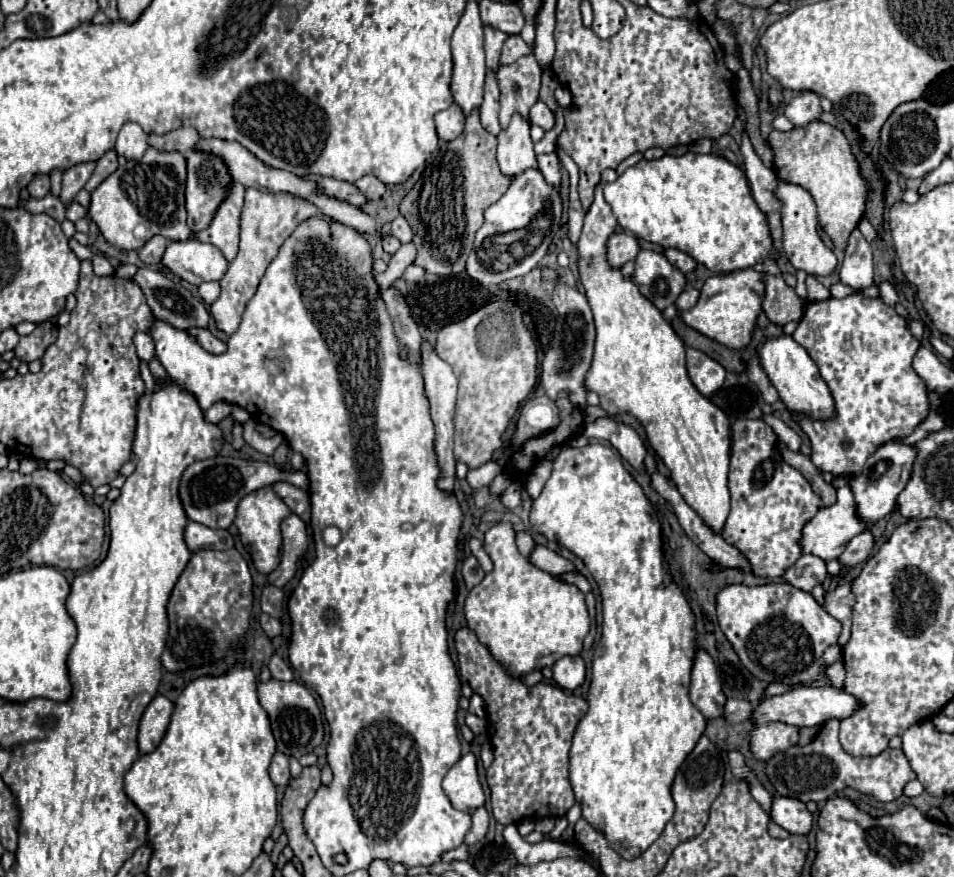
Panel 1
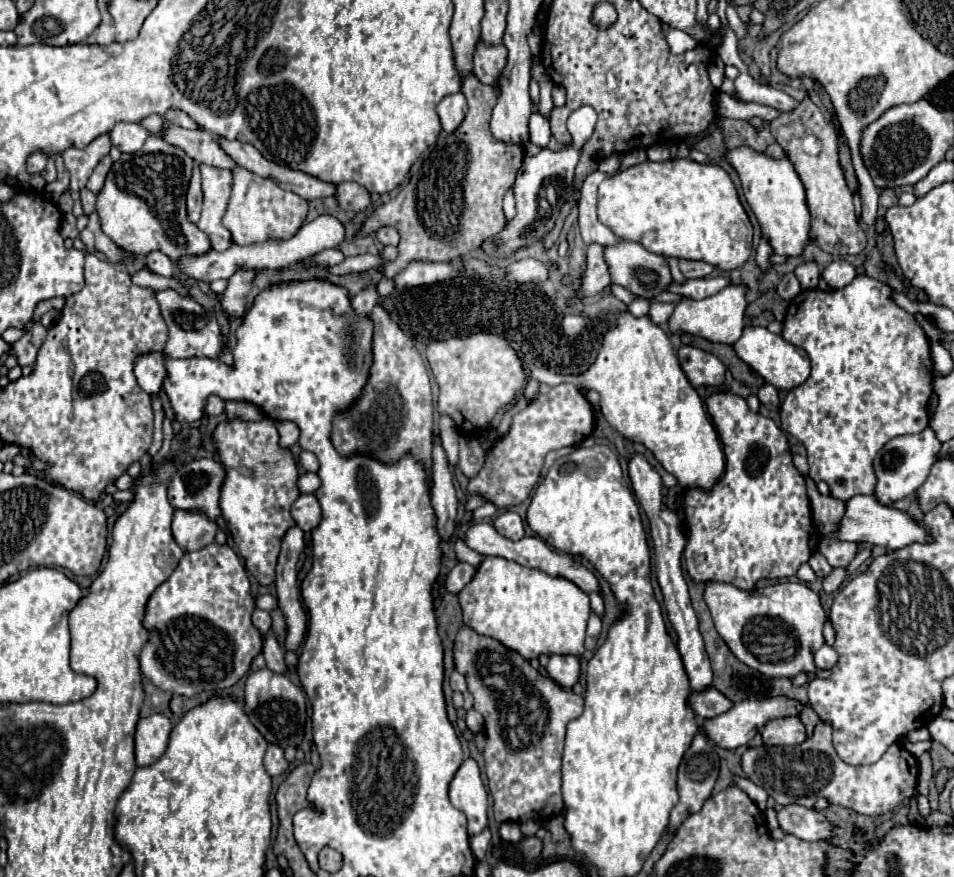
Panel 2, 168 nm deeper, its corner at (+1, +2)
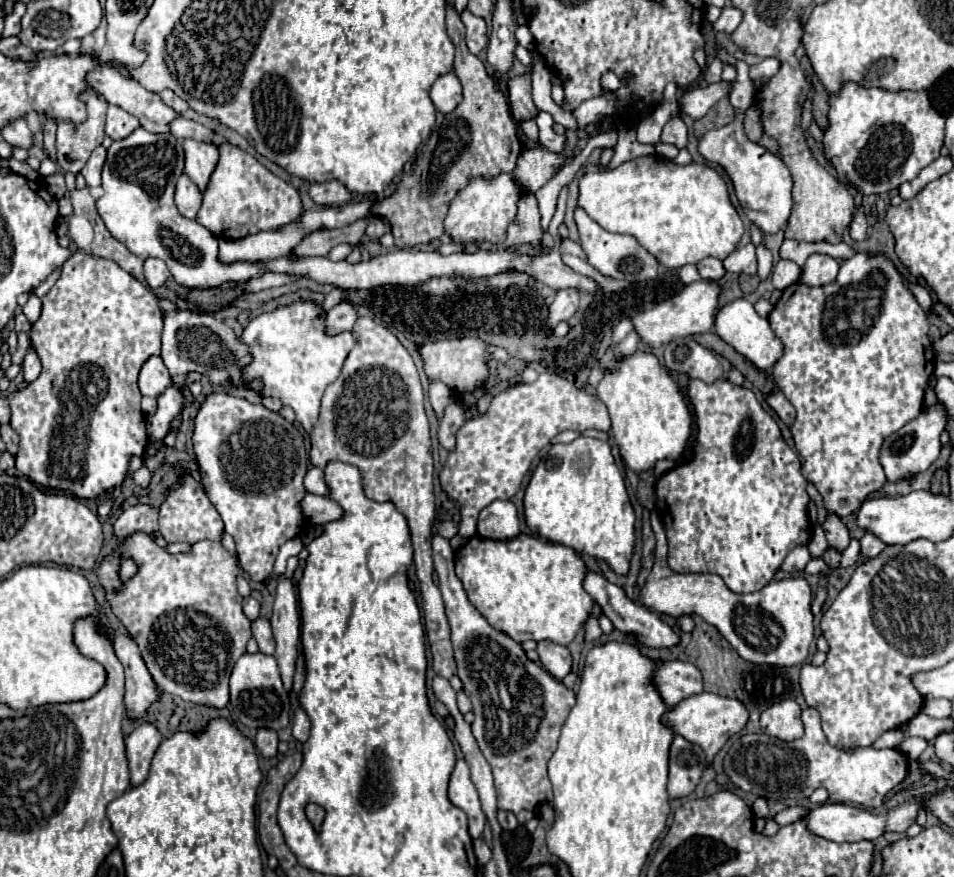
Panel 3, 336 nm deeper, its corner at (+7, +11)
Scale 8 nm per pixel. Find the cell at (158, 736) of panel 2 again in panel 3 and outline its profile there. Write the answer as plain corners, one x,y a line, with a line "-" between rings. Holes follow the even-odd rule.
140,723
126,737
126,757
128,757
132,787
146,781
146,777
150,773
150,761
152,761
160,743
162,743
162,735
150,723

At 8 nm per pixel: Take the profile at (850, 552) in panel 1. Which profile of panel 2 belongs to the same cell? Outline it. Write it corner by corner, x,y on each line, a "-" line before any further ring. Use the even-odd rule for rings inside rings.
822,540
820,548
818,548
830,566
848,566
850,560
856,556
858,552
858,544
856,542
836,542
836,540

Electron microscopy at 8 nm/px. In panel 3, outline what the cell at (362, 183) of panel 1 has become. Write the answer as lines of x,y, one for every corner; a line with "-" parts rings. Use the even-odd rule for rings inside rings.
326,181
326,183
312,183
308,195
316,205
332,207
332,205
344,205
352,199
348,189
340,181

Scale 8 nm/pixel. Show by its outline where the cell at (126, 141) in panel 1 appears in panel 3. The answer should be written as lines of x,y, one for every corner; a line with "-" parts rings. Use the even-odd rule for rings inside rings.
110,105
108,113
106,113
106,135
112,137
114,141
128,137
134,129
138,129
140,123
134,115
126,113
124,109
120,109
118,105

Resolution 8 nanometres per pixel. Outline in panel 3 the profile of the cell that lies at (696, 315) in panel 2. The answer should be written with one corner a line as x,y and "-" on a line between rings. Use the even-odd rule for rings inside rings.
702,279
698,283
692,283
692,285
684,287
682,293
654,305
652,309
634,315
632,317
632,327
638,335
638,339
650,349
662,347
664,343
670,343
674,339
686,337
686,335
708,333
708,331
714,329
714,315
716,315
716,309
718,309
718,295
720,295
718,285

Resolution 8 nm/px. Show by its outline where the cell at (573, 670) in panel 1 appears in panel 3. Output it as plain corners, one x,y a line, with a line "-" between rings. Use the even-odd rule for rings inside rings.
540,641
538,643
538,655
542,667
556,679
564,679
572,669
572,655
564,645
552,643
552,641

